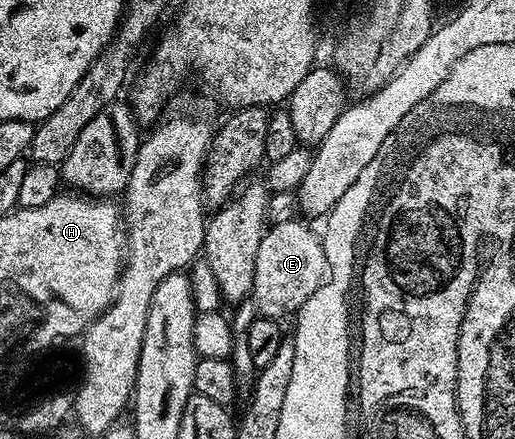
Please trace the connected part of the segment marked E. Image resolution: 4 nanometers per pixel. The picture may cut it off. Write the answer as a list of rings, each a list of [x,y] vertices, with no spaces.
[[[302,219],[270,225],[260,239],[260,251],[256,251],[256,275],[252,300],[264,317],[283,319],[297,314],[312,299],[328,276],[328,266],[322,238],[306,226]]]

